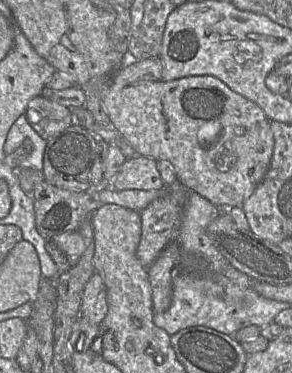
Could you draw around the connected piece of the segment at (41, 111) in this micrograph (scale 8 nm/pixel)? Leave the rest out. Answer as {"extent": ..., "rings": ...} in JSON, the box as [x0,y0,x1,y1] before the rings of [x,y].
{"extent":[25,96,74,141],"rings":[[[42,96],[29,102],[25,115],[30,126],[45,141],[74,123],[71,109]]]}

